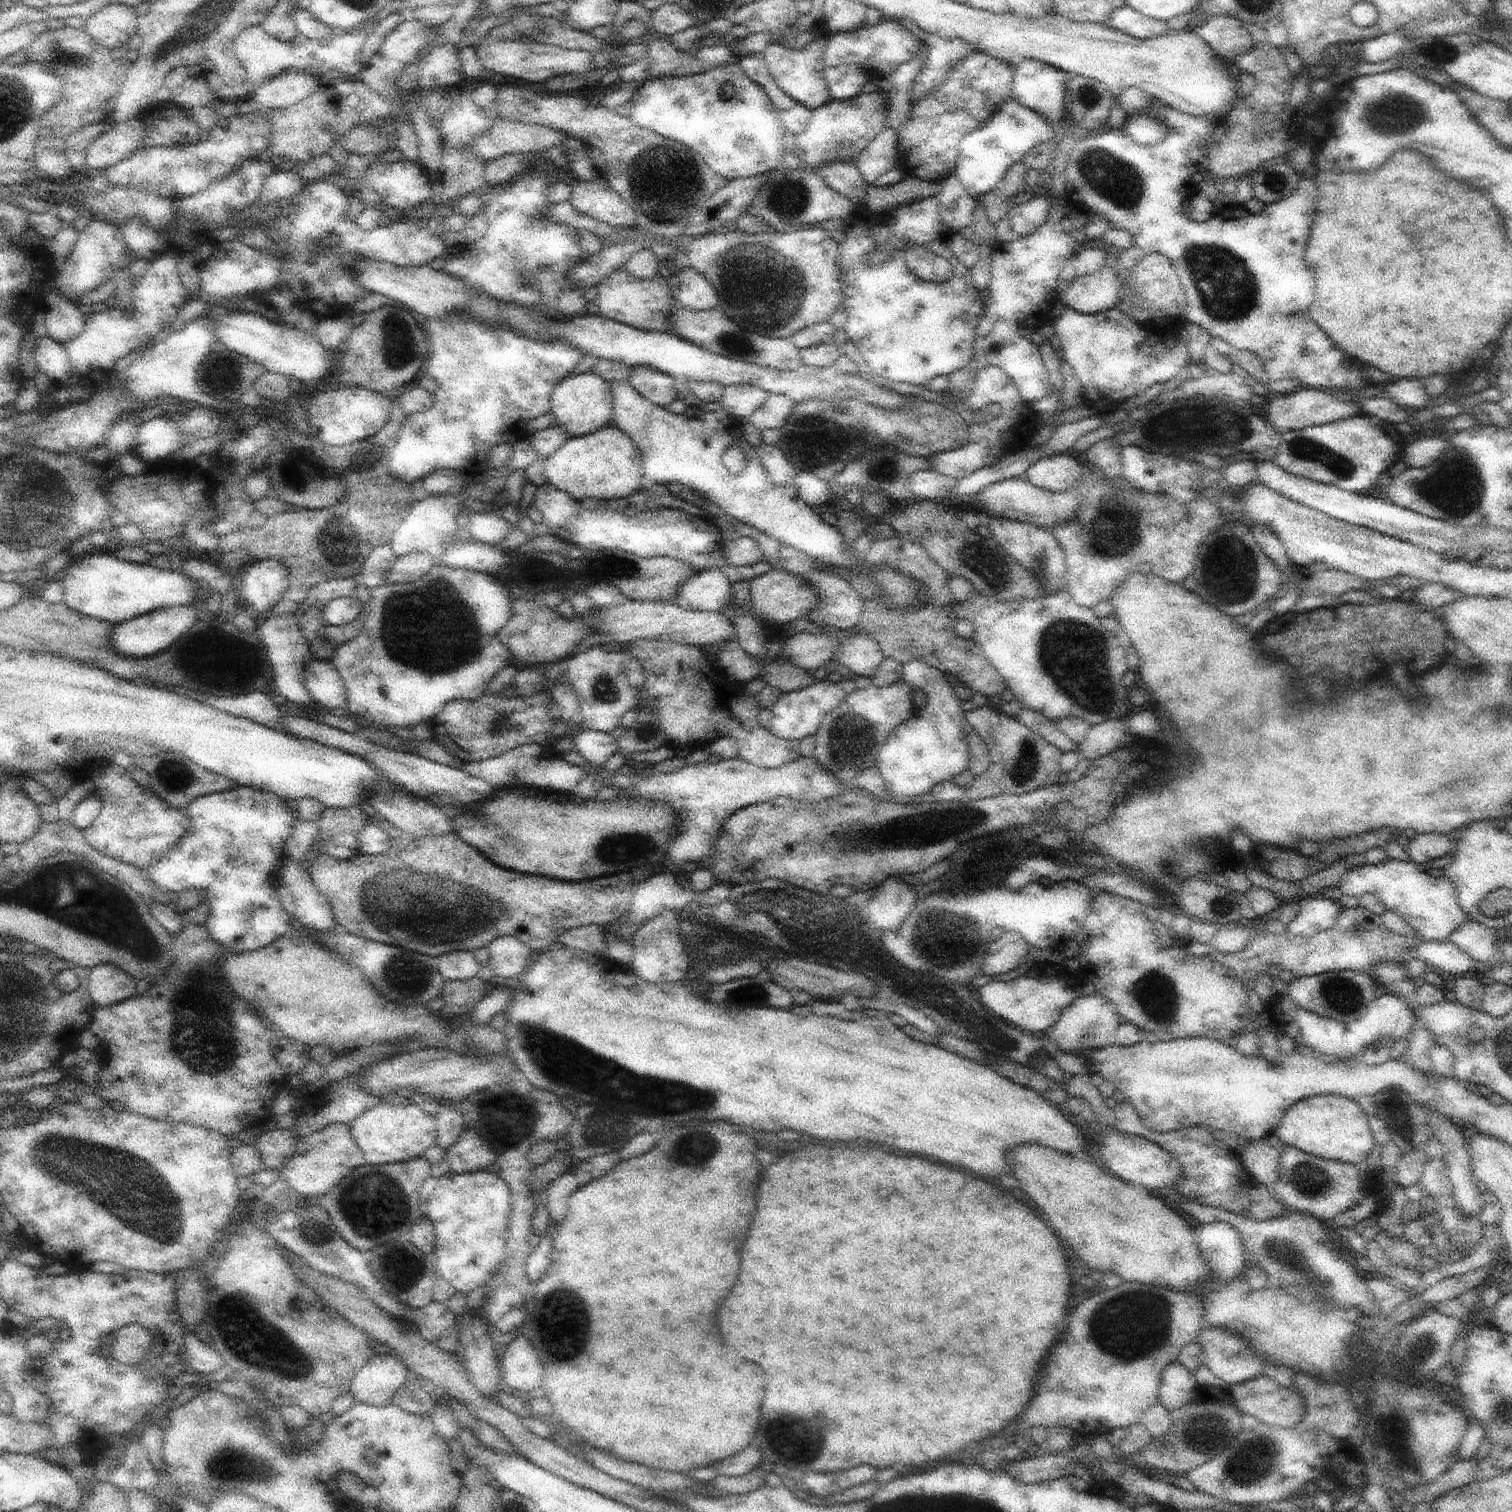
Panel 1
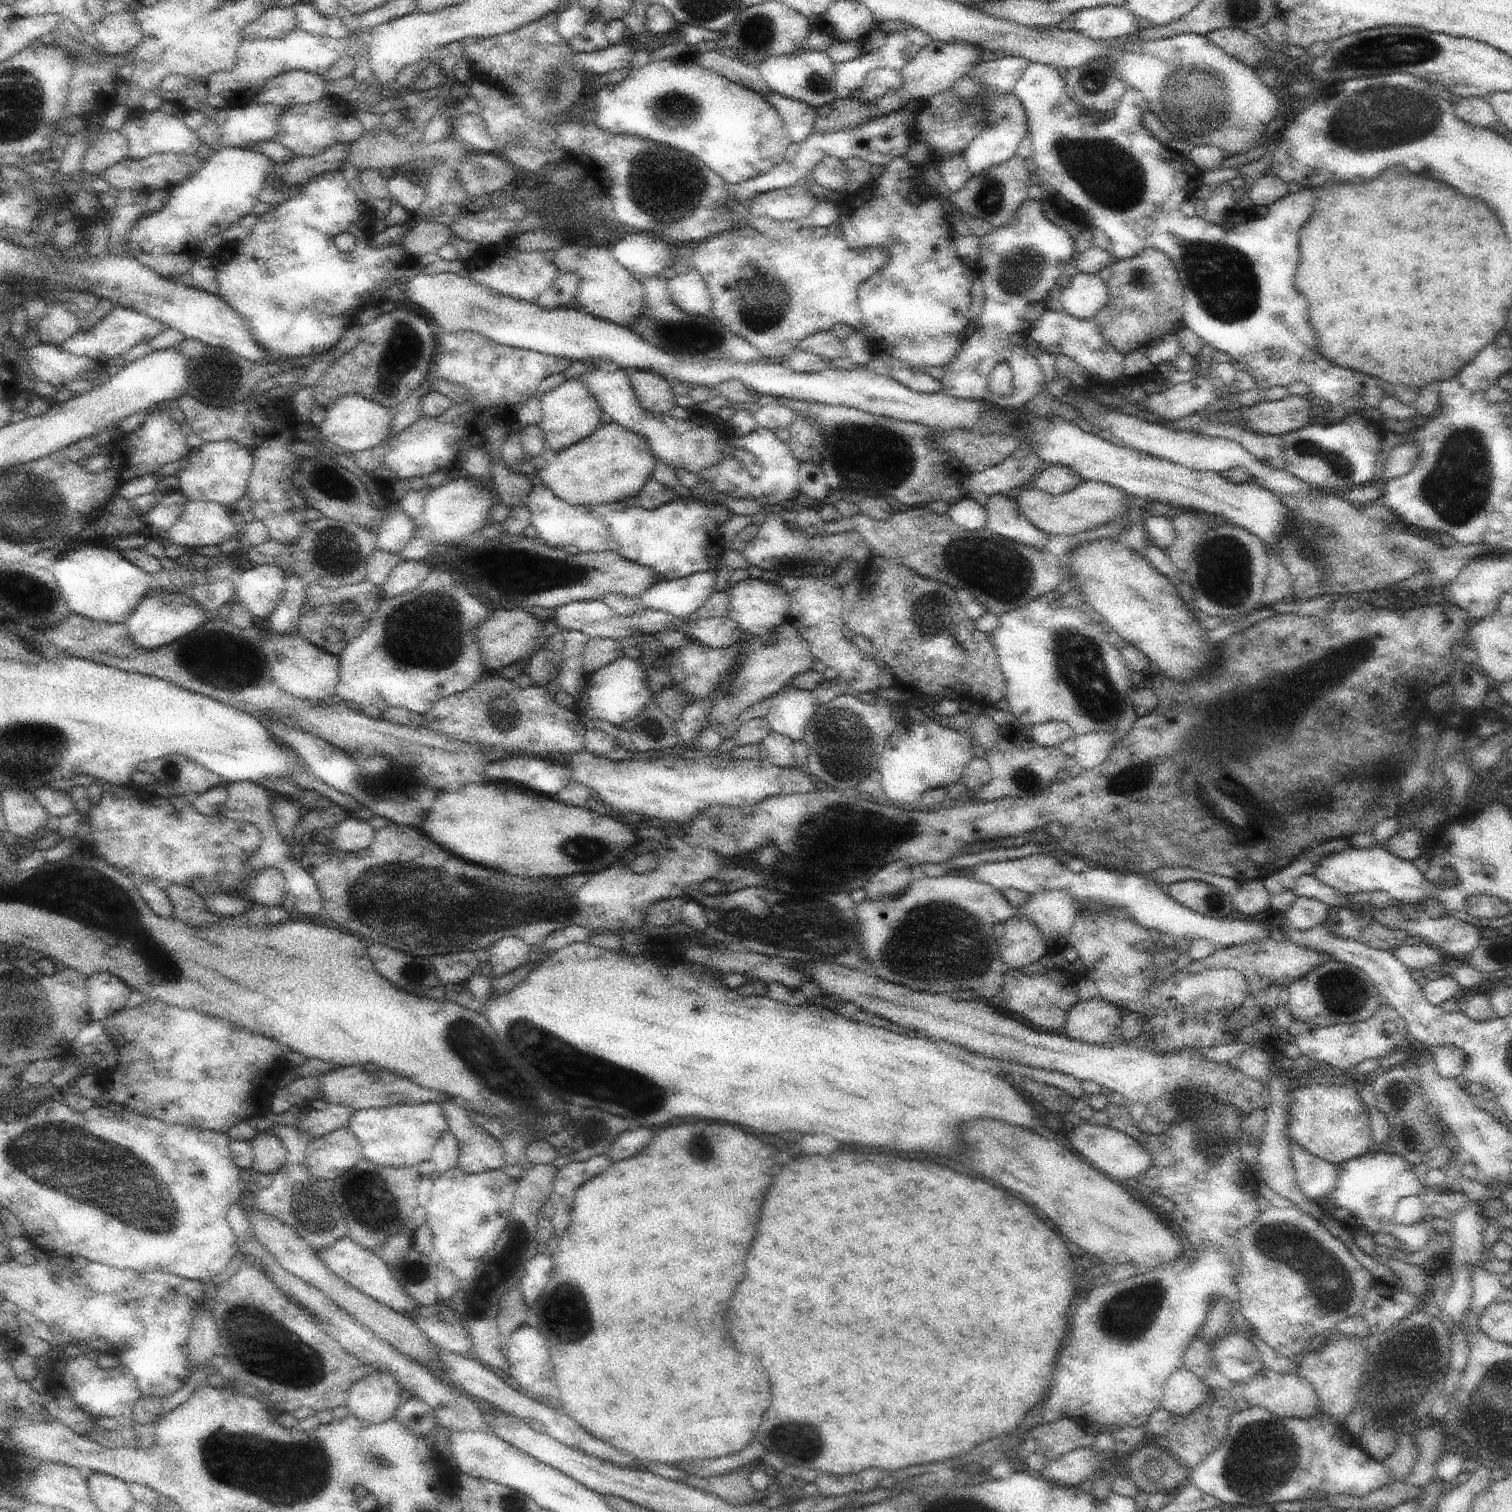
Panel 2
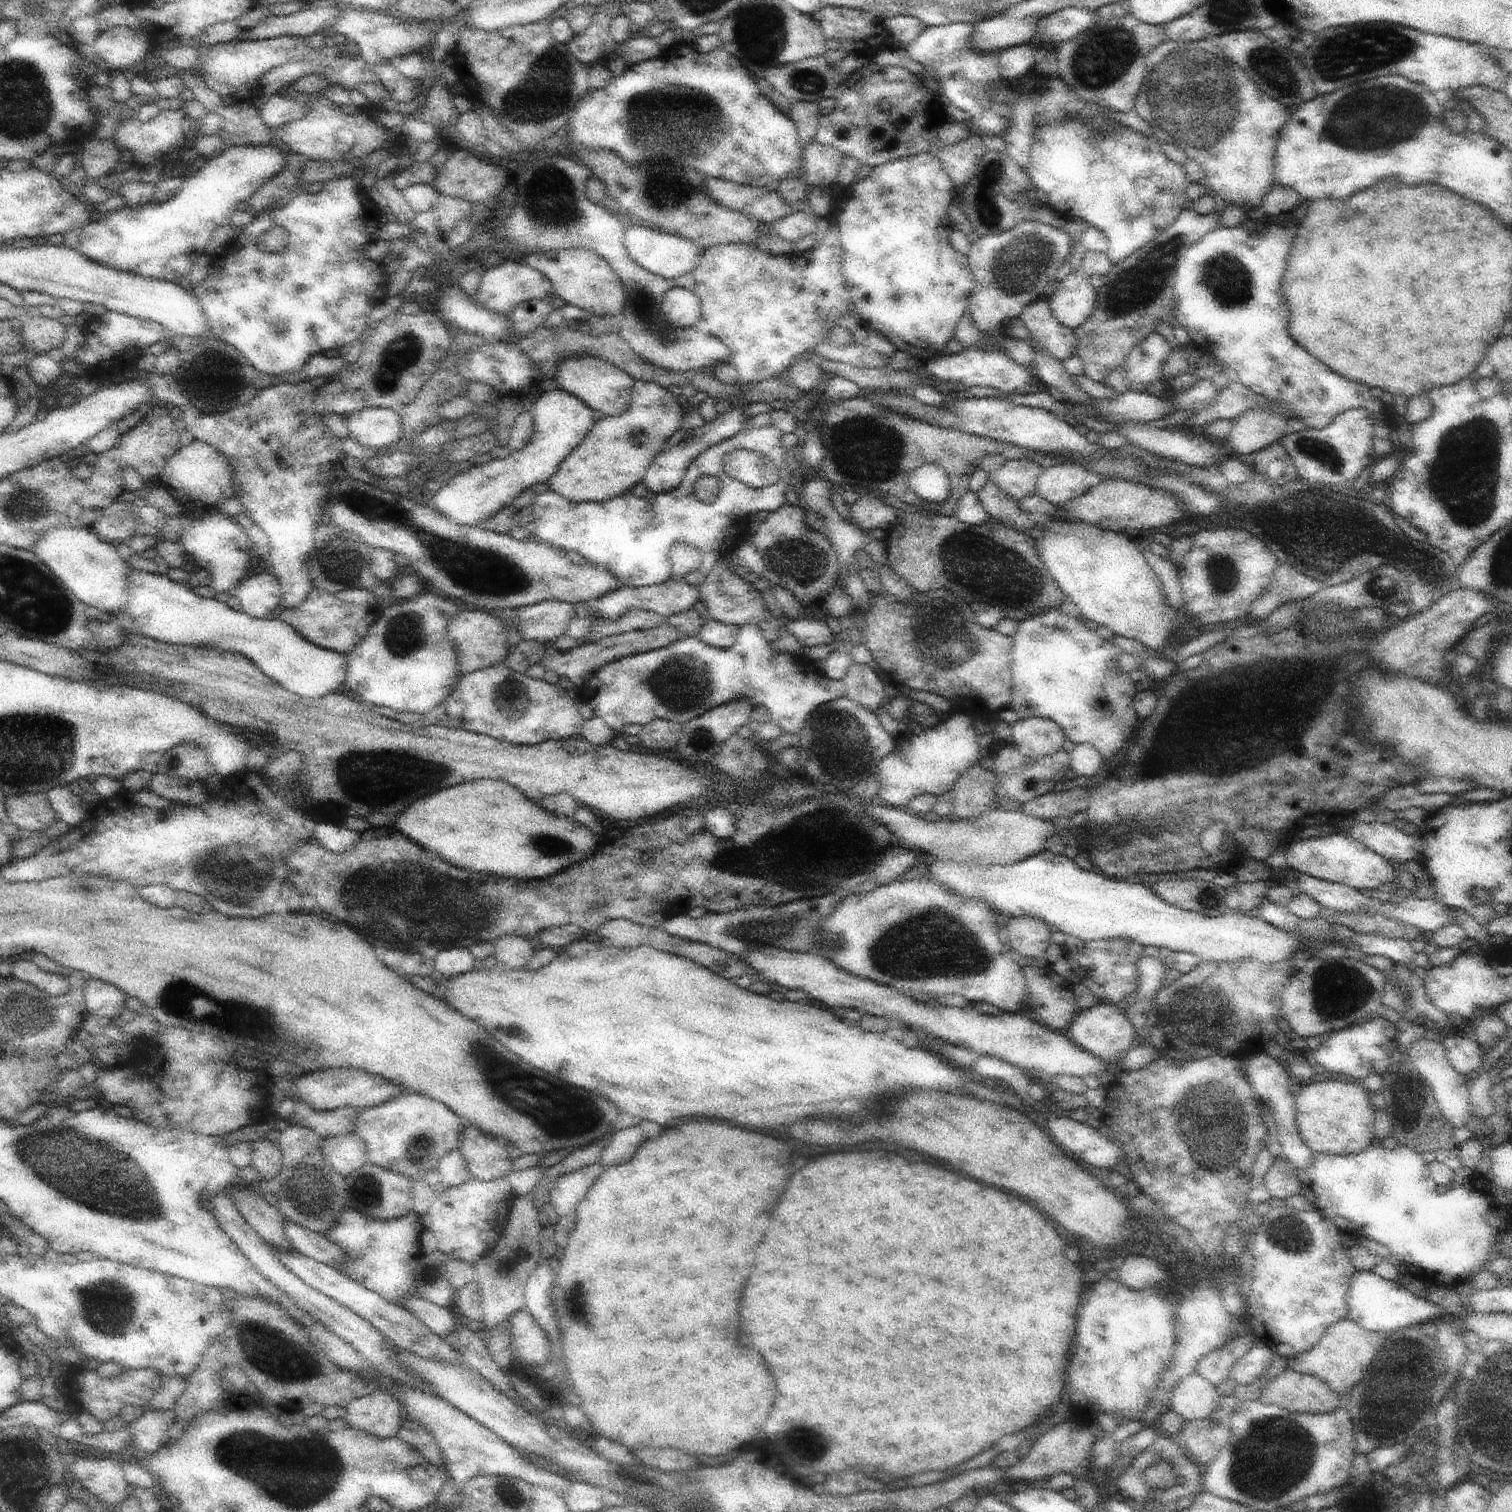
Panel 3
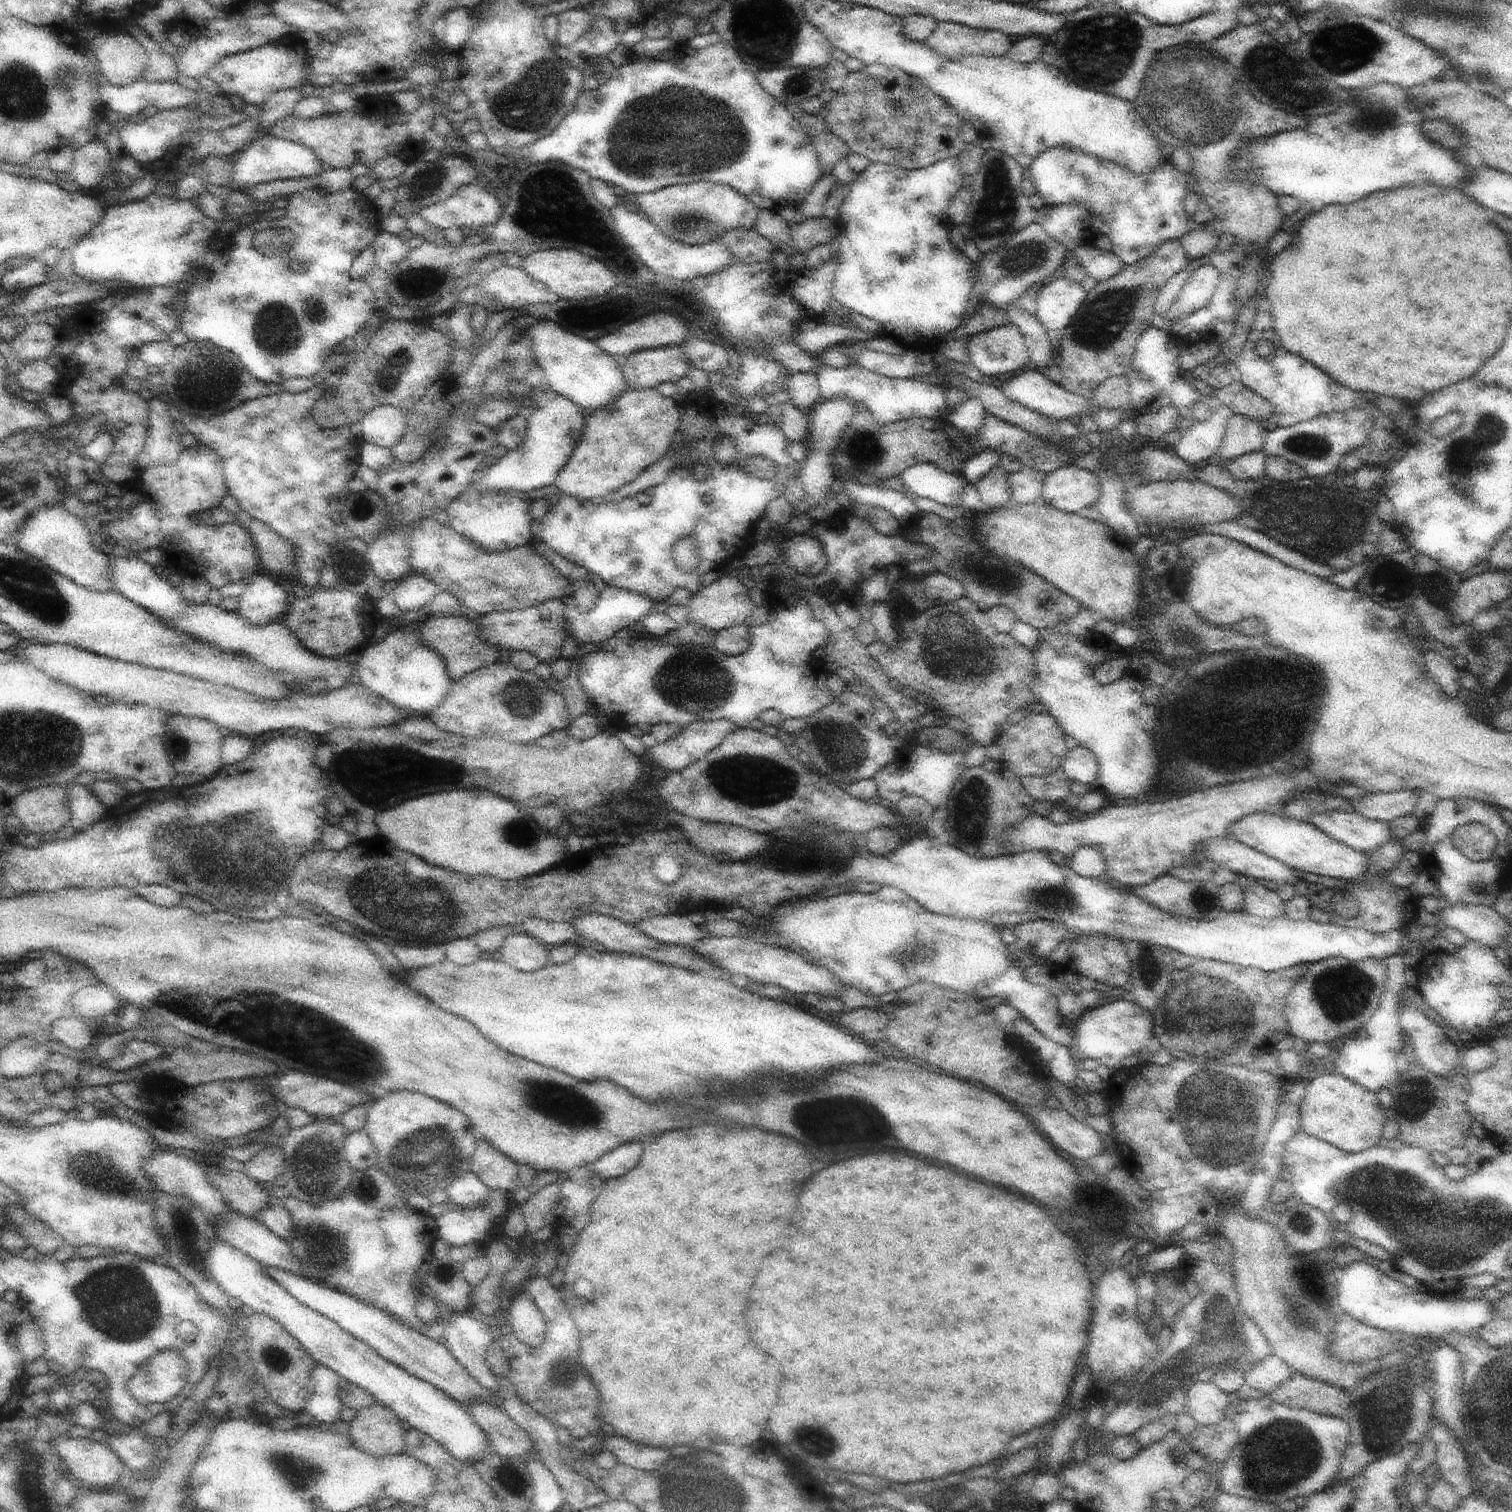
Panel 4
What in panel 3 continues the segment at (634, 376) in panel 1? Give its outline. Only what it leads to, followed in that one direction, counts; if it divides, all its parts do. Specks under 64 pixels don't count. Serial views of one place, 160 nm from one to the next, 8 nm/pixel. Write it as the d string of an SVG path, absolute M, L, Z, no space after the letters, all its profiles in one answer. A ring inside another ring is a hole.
M635 381L628 408L617 415L606 415L594 423L588 436L577 446L550 477L549 487L570 502L606 502L629 493L636 484L643 482L652 461L661 453L660 448L680 428L684 420L683 408L667 389L652 381Z

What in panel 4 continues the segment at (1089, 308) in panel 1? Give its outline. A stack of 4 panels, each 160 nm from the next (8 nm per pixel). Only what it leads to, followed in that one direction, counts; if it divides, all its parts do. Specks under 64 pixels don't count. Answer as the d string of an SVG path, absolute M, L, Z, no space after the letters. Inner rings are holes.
M1065 275L1041 290L1035 315L1048 332L1054 329L1062 331L1072 322L1087 296L1088 292L1079 282Z

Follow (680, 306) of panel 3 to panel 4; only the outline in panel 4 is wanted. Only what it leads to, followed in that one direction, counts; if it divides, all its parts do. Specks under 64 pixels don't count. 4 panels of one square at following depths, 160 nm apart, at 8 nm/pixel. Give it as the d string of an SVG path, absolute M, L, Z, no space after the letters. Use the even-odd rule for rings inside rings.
M657 312L625 324L617 331L609 332L608 336L601 336L595 343L614 358L622 360L641 350L681 345L690 333L685 320L675 313Z

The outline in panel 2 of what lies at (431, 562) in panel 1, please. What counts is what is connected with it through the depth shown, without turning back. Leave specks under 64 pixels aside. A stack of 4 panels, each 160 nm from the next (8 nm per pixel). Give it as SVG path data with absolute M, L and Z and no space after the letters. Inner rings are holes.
M403 559L386 580L383 592L386 596L400 596L419 588L430 576L432 566L427 561Z

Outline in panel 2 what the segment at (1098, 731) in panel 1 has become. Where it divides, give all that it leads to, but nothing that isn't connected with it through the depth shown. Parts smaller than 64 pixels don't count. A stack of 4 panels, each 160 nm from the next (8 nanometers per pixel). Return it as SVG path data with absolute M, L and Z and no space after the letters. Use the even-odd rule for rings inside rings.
M1088 732L1078 736L1075 741L1074 760L1086 770L1106 762L1117 745L1112 732Z

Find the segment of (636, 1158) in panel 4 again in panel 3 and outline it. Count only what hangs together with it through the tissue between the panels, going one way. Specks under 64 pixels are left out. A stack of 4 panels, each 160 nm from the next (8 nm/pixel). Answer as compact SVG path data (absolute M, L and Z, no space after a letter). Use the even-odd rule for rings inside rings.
M638 1125L615 1130L610 1142L603 1150L599 1163L605 1168L617 1167L630 1162L647 1140Z

